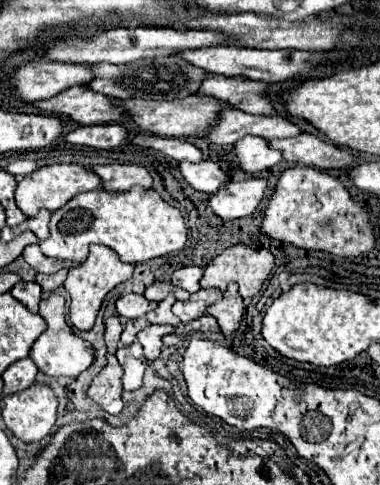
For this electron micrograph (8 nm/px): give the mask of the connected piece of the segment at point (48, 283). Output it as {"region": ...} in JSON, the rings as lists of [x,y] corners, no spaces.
{"region":[[[58,271],[58,273],[54,273],[54,275],[36,275],[36,283],[46,291],[46,293],[50,293],[50,291],[56,291],[58,287],[62,287],[62,283],[64,283],[64,271]]]}

